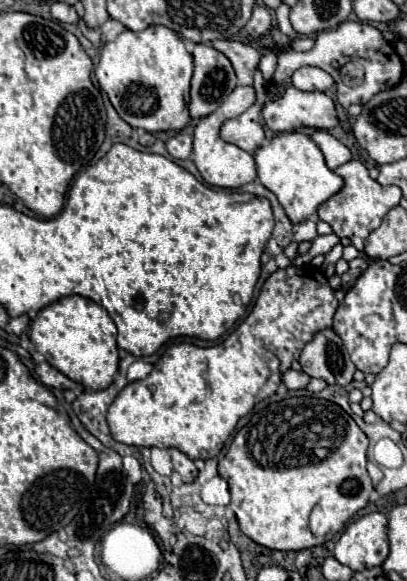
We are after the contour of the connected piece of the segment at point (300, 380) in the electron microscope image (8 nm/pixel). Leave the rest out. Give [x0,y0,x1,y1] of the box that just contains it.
[283,369,311,389]

